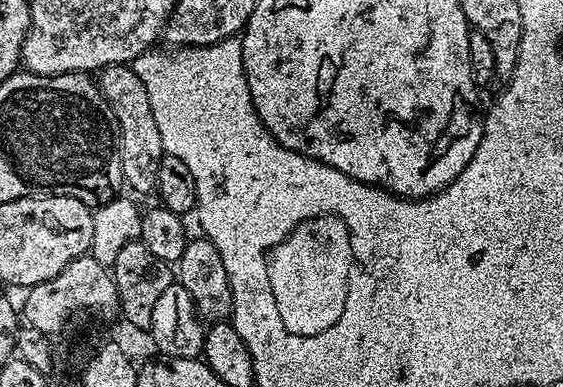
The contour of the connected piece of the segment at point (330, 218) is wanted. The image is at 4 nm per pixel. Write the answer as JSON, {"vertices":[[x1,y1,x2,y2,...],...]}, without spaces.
{"vertices":[[316,212,304,218,314,218,314,220,322,220,322,230,326,230,326,236,330,238,328,242,328,276,326,272,316,270,314,272,306,272,304,274,294,274,292,276,292,262,284,262,284,258,280,258,280,250,264,250,262,252,262,260,270,260,272,262,272,282,274,282,274,292,278,296,278,306,282,312,282,320,284,324,298,334,312,334,318,332,322,328,326,328,328,324,332,324,336,320,336,316,344,310,342,304,344,300,348,302,346,290,346,278,352,270,352,266,356,266,358,262,358,254,354,248,354,238,352,238,352,226,348,222,348,216,338,214,338,212]]}

